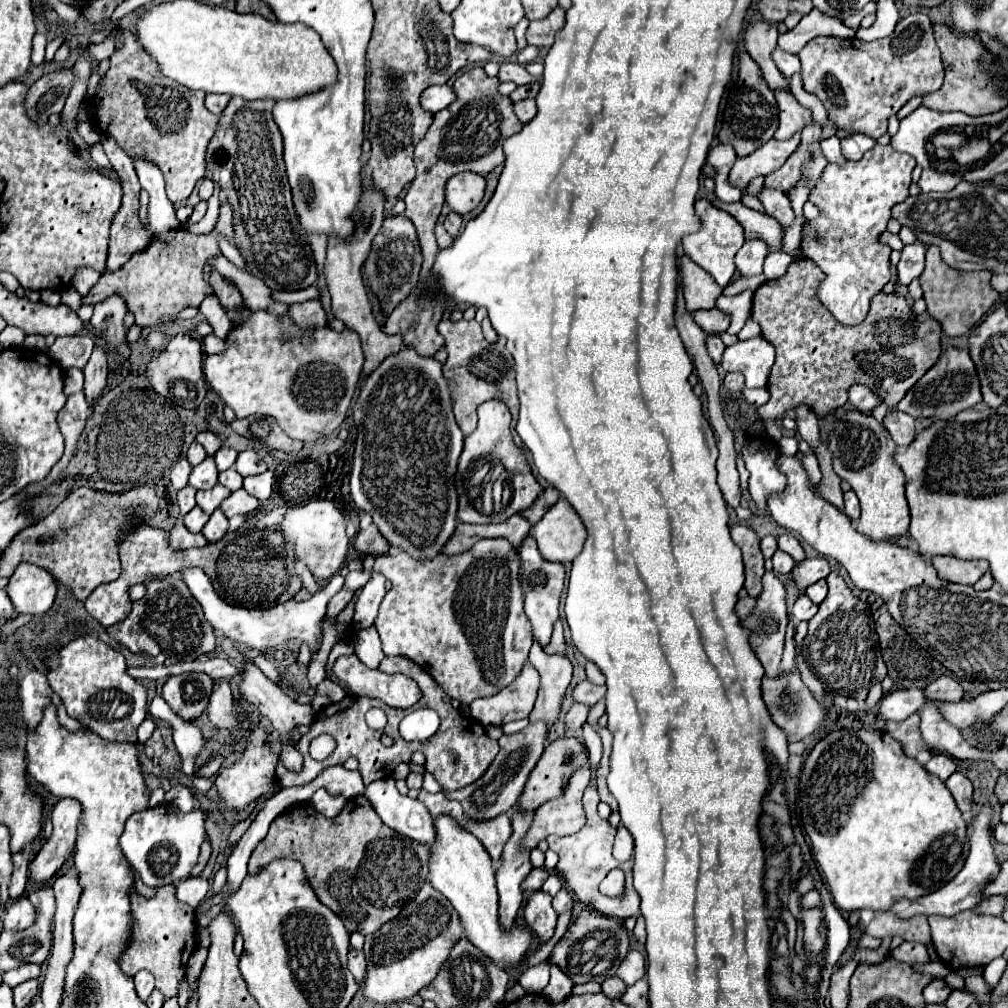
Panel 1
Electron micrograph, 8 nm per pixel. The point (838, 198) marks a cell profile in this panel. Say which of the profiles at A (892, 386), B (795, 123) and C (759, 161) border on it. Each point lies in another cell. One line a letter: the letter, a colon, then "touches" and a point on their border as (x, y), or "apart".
A: touches (825, 306)
B: apart
C: apart

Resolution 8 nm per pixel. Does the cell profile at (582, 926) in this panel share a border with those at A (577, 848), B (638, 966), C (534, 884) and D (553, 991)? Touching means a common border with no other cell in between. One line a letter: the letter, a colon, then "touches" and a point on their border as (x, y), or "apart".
A: touches (605, 914)
B: touches (622, 960)
C: apart
D: touches (563, 972)

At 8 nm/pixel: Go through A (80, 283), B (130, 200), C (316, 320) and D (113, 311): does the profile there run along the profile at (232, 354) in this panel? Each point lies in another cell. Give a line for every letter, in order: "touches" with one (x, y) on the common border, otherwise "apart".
A: apart
B: apart
C: touches (303, 326)
D: apart

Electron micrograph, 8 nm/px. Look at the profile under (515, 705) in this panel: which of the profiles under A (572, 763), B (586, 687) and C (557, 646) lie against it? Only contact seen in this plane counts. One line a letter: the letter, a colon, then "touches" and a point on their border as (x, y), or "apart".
A: apart
B: apart
C: apart

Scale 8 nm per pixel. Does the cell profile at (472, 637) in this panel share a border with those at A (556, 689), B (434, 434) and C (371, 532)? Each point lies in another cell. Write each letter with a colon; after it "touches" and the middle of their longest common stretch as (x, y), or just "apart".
A: touches (529, 650)
B: touches (412, 556)
C: touches (384, 553)

